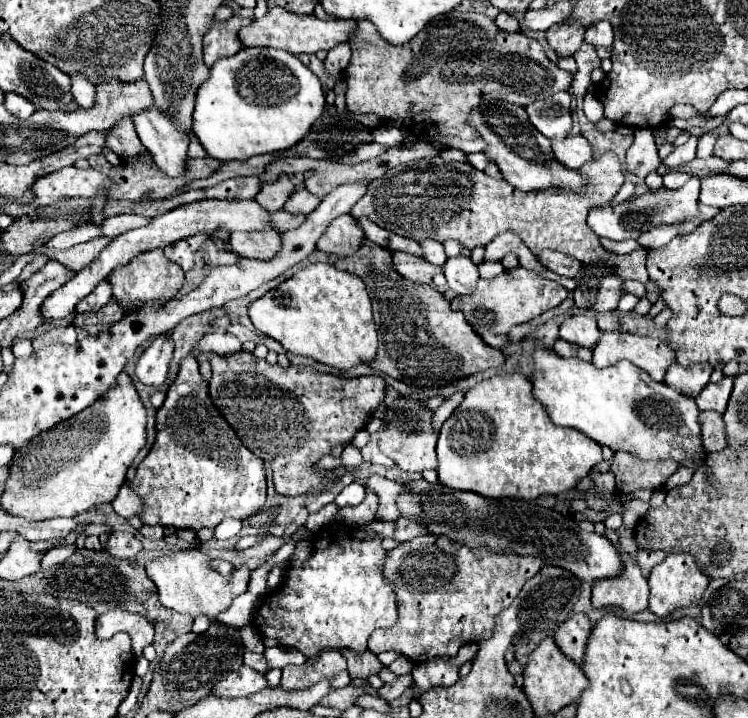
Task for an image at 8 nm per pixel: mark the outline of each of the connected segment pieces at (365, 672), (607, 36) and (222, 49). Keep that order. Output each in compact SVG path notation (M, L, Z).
M342 649L340 651L346 661L348 661L348 673L352 679L368 679L370 675L378 675L382 671L382 663L378 661L378 657L370 651L362 653L362 655L356 655L356 653L350 653L348 649Z
M600 21L596 25L592 25L586 35L584 35L584 41L594 45L594 47L612 47L612 41L614 41L614 31L612 31L612 25L608 21Z
M230 17L228 21L214 21L210 31L204 37L204 65L212 67L218 59L236 55L244 45L238 39L240 27L250 23L250 19L242 17Z

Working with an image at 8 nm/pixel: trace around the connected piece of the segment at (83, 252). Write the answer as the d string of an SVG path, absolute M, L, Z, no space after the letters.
M98 237L98 239L92 239L88 243L82 243L82 245L76 245L72 249L66 249L66 251L58 251L58 249L48 249L48 247L40 247L38 251L44 251L44 255L48 255L50 259L56 259L60 261L62 265L70 267L74 273L78 273L82 267L86 267L90 261L94 261L98 257L98 253L110 243L112 239L110 237Z

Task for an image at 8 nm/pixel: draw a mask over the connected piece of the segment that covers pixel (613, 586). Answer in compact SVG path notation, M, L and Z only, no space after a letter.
M620 553L624 561L622 577L614 581L596 581L592 585L592 607L620 607L626 613L638 613L648 609L648 581L640 573L638 565L626 555Z

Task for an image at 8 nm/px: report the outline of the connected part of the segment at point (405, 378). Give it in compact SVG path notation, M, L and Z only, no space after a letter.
M364 241L354 257L338 259L338 271L358 275L370 293L378 329L378 353L370 363L378 373L410 387L446 387L458 379L500 367L506 355L486 345L466 323L462 311L452 311L450 301L430 285L418 285L400 277L392 265L392 253Z

